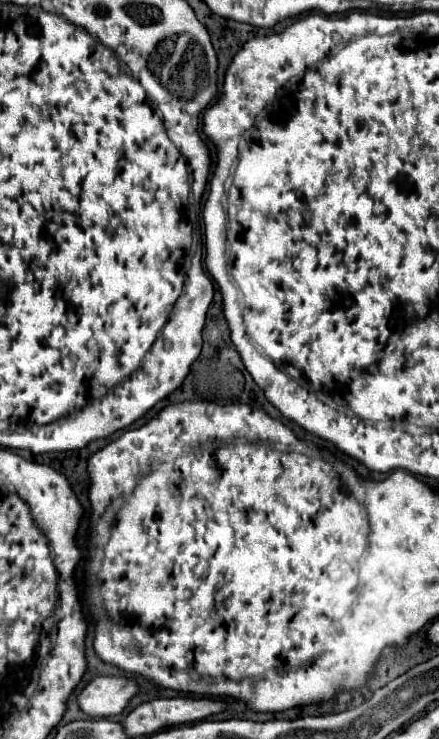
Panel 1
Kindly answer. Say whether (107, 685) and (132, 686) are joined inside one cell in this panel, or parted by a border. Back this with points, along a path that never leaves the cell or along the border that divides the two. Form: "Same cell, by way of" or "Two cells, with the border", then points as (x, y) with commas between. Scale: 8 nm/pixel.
Same cell, by way of (125, 694)

